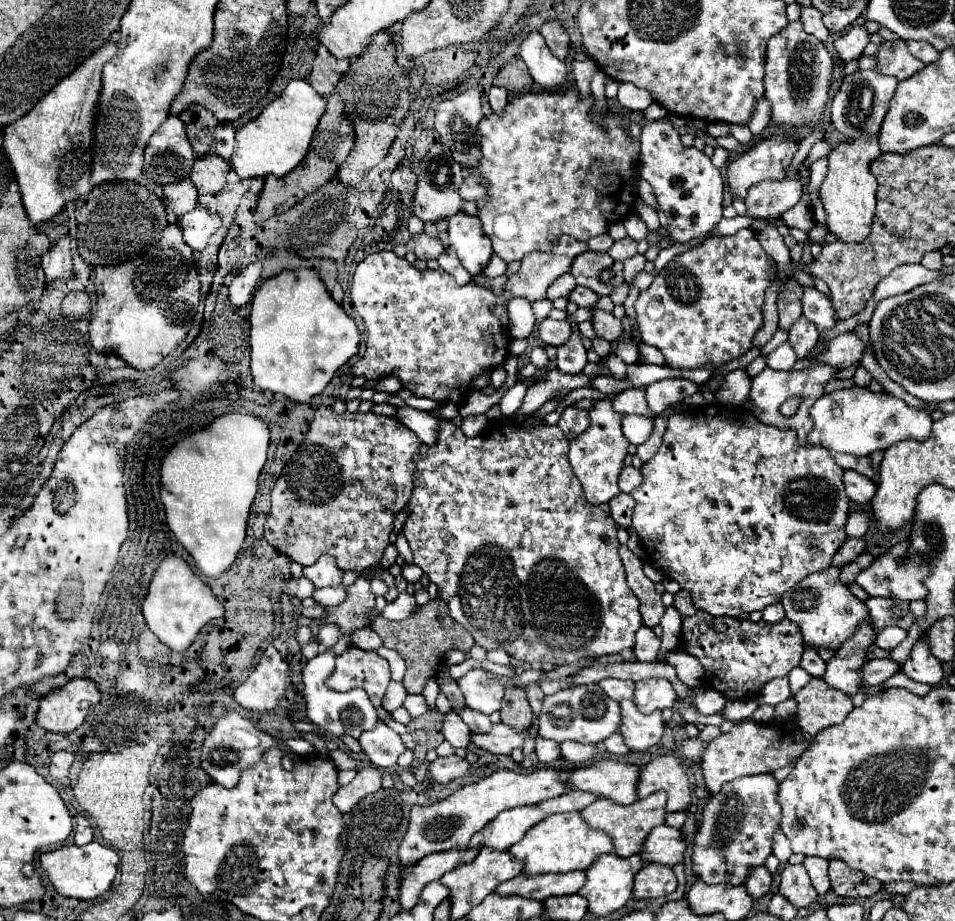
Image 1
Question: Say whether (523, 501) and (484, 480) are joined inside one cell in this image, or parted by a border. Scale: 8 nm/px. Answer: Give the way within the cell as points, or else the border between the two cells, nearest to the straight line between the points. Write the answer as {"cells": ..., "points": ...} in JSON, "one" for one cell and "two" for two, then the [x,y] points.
{"cells":"one","points":[[506,484]]}

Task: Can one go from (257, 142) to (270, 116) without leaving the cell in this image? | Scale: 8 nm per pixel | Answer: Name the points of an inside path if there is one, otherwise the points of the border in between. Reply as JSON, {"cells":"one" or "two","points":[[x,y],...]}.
{"cells":"one","points":[[271,131]]}

